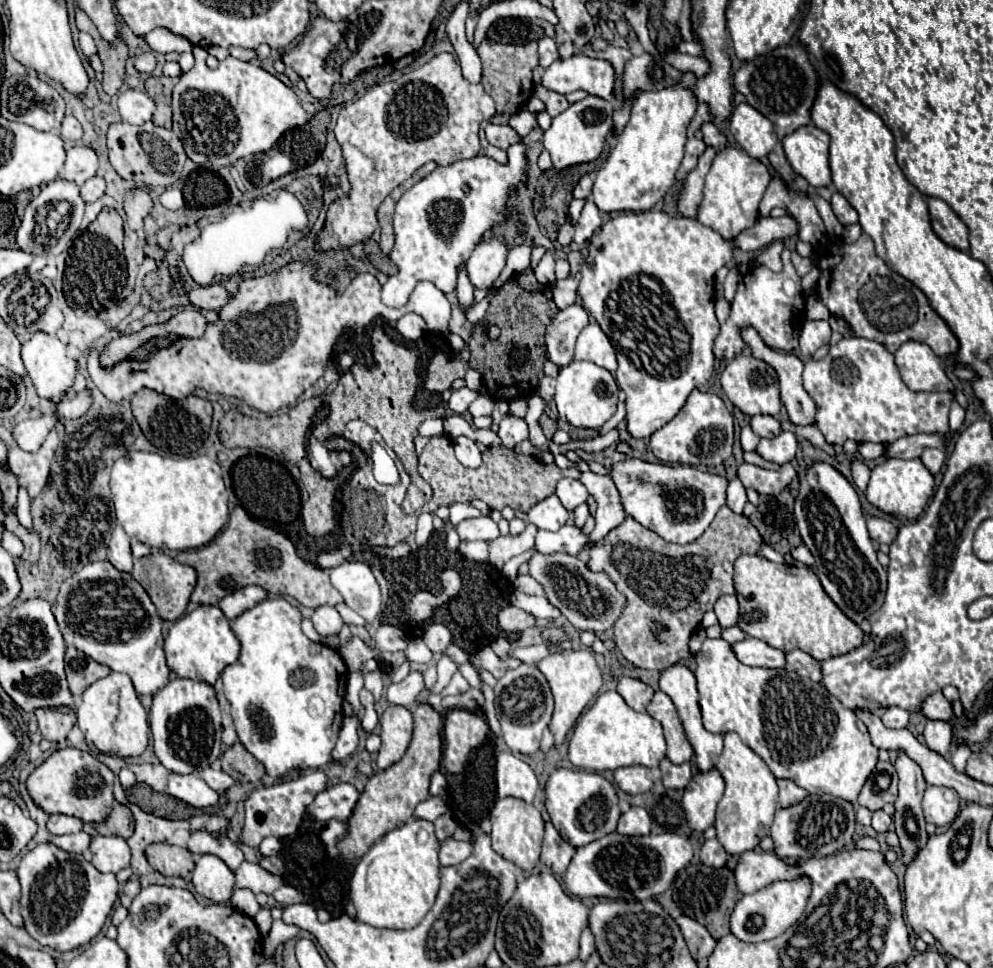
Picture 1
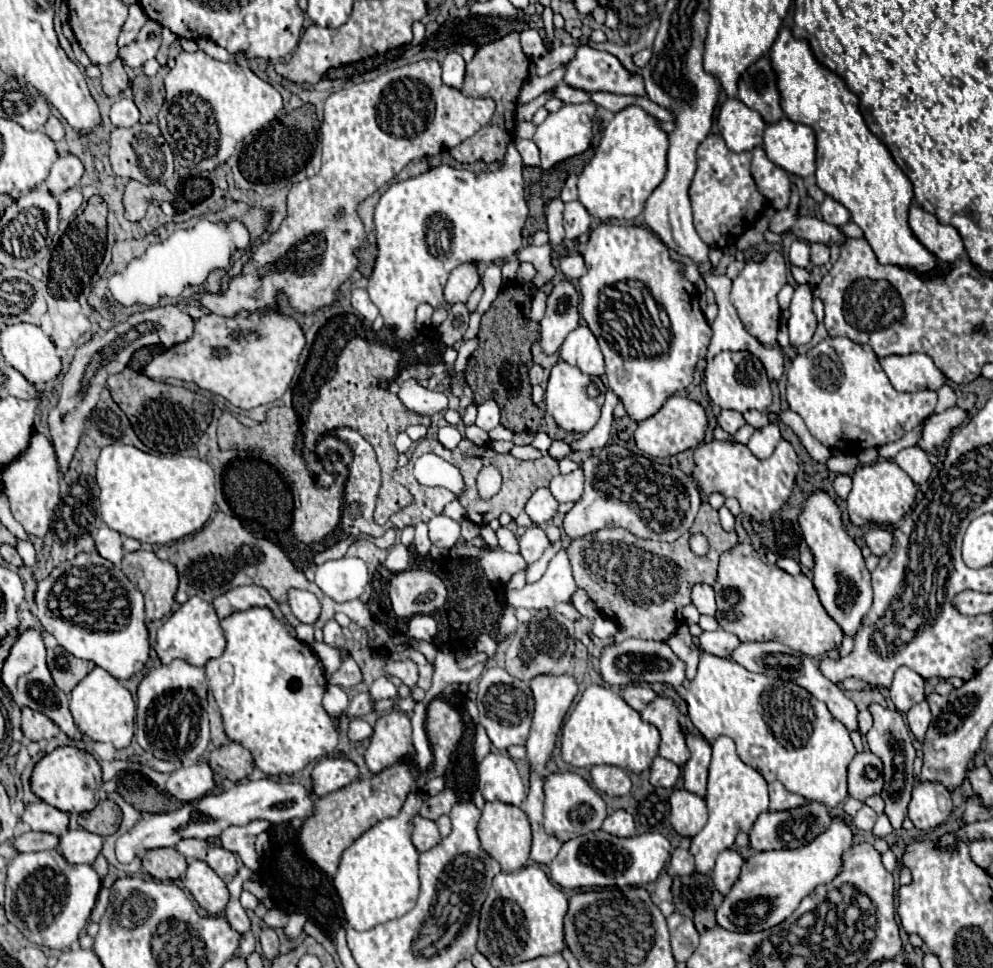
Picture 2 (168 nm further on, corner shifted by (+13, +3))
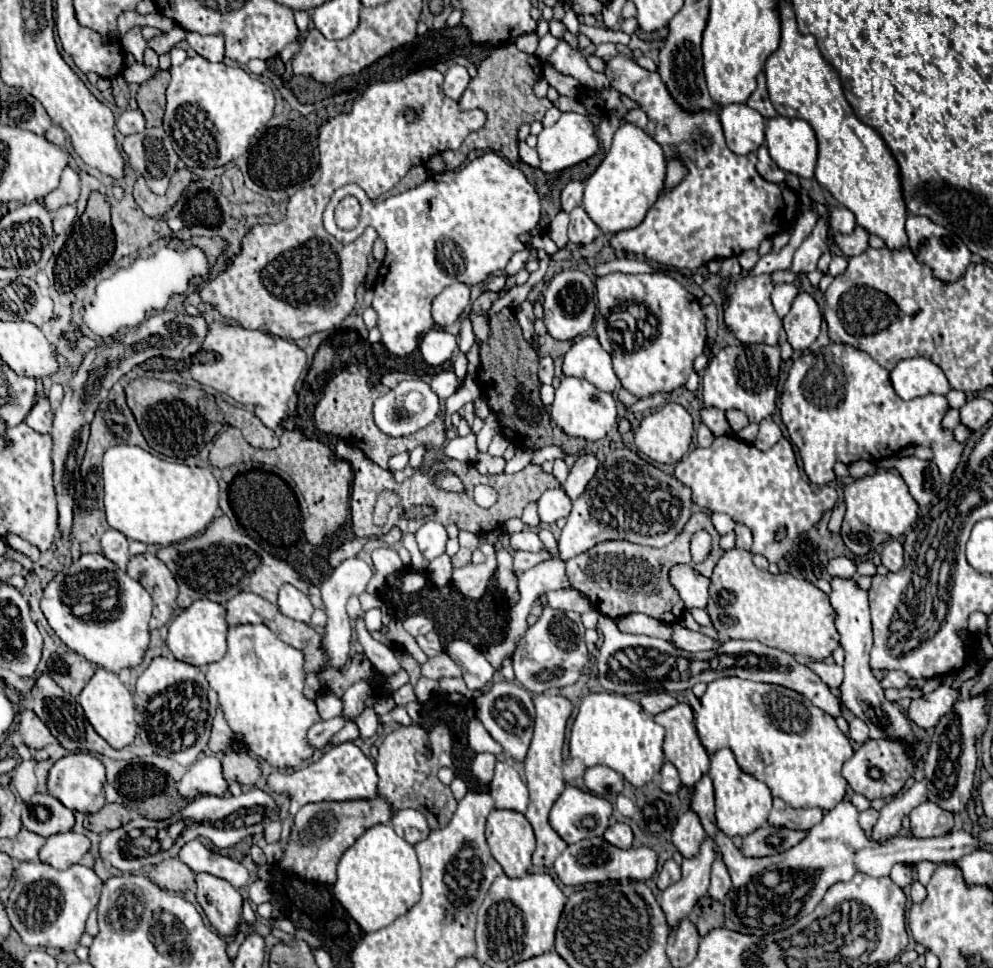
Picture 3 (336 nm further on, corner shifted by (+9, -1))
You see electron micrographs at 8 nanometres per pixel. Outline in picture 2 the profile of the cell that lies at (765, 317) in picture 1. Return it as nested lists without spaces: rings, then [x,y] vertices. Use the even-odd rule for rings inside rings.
[[[772,250],[766,258],[766,262],[746,262],[744,270],[732,280],[730,290],[730,302],[738,310],[738,316],[746,330],[760,340],[762,344],[776,344],[776,334],[780,326],[780,306],[778,306],[778,292],[788,282],[786,276],[786,262],[778,250]]]

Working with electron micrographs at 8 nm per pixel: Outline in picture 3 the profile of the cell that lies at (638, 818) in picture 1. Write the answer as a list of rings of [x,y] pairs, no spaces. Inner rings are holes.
[[[612,822],[604,832],[604,840],[616,848],[630,848],[632,846],[632,830],[628,824]]]

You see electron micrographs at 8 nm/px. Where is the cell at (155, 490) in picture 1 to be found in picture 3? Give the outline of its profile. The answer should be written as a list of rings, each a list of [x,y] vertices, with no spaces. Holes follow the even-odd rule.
[[[112,446],[104,454],[104,510],[110,528],[130,540],[170,546],[206,530],[218,510],[218,480],[210,468],[172,464],[138,446]]]

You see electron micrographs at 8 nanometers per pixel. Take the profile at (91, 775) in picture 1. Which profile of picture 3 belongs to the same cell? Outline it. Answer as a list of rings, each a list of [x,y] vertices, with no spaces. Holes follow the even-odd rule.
[[[78,752],[78,754],[68,754],[64,758],[60,758],[50,774],[48,774],[48,792],[58,798],[66,808],[74,810],[74,812],[82,812],[82,814],[92,814],[98,812],[106,800],[104,800],[104,782],[106,782],[106,772],[104,772],[104,764],[94,758],[92,754],[86,752]]]

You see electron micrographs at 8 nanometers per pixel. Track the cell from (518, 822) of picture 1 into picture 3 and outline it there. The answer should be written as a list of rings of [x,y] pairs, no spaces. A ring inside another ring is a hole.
[[[494,808],[488,814],[488,822],[486,822],[486,840],[490,846],[490,852],[494,856],[494,860],[504,868],[504,874],[508,878],[520,878],[528,872],[530,868],[530,858],[534,852],[534,832],[530,822],[526,820],[524,814],[514,812],[514,810],[498,810]]]

